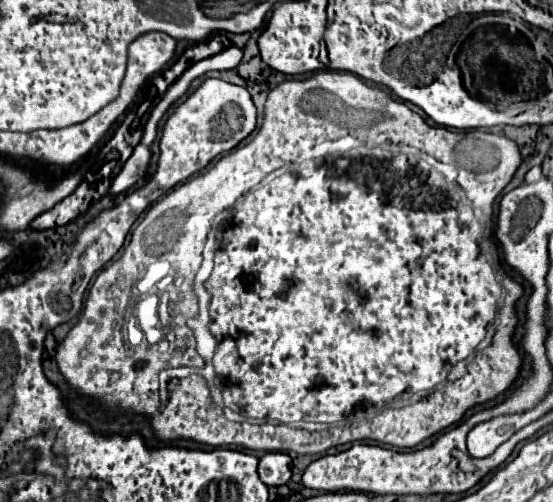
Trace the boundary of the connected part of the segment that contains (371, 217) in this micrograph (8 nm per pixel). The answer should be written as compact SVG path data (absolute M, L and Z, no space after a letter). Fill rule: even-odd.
M317 71L317 72L315 72L315 73L313 73L313 74L312 74L312 75L311 75L311 77L309 77L309 79L305 79L305 81L295 81L295 79L291 79L291 81L285 81L285 83L281 83L281 85L277 85L277 87L275 87L275 89L273 89L273 91L271 91L271 93L269 93L269 97L267 97L267 103L265 103L265 117L263 117L263 125L261 125L261 127L259 127L259 129L257 129L257 133L255 133L255 137L253 137L253 139L251 139L251 141L249 141L249 143L247 143L247 145L239 145L239 147L235 147L235 149L233 149L233 151L229 151L229 153L227 153L227 155L225 155L225 157L221 157L221 159L219 159L219 161L217 161L217 163L215 163L215 165L213 165L213 167L209 167L209 169L207 169L207 171L205 171L205 173L203 173L203 175L199 175L199 177L193 177L193 179L189 179L189 181L185 181L185 183L183 183L183 185L179 185L179 187L175 187L175 189L173 189L173 191L171 191L171 193L169 193L169 195L167 195L167 197L163 197L163 199L161 199L161 201L156 201L156 202L155 202L155 204L153 204L153 205L152 205L152 206L151 206L151 207L150 207L150 209L149 209L149 210L147 210L147 211L146 211L146 213L145 213L145 219L143 219L143 221L141 221L141 223L138 223L138 225L136 225L136 227L135 227L135 228L134 228L134 230L133 230L133 231L132 231L132 235L131 235L131 240L130 240L130 242L129 242L129 244L128 244L128 245L127 245L127 246L126 246L126 247L124 247L124 250L123 250L123 255L121 255L121 257L119 257L119 259L115 259L115 261L111 261L111 263L109 263L109 265L107 265L107 267L105 267L105 269L103 269L103 271L101 271L101 273L99 273L99 277L97 277L97 279L95 279L95 283L93 283L93 287L91 287L91 291L89 291L89 297L87 297L87 301L85 301L85 311L83 311L83 315L81 315L81 319L79 319L79 323L77 323L77 325L75 325L75 327L73 327L73 329L71 329L71 331L69 331L69 333L67 333L67 337L65 337L65 341L63 341L63 343L61 343L61 345L59 345L59 347L57 347L57 355L55 355L55 361L57 361L57 367L59 367L59 371L61 371L61 375L63 375L63 377L65 377L65 381L67 381L67 383L69 383L69 385L71 385L71 389L73 389L73 391L75 391L75 393L79 393L79 395L85 395L85 397L89 397L89 399L91 399L91 401L93 401L93 405L95 405L95 407L97 407L97 411L109 411L109 413L113 413L113 415L119 415L119 413L121 413L121 415L123 415L123 413L143 413L143 415L149 415L149 417L153 417L153 419L151 419L151 429L153 429L153 433L155 433L155 437L157 437L157 439L161 439L161 441L175 441L175 439L191 439L191 441L197 441L197 443L205 443L205 445L207 445L207 444L208 444L208 445L210 445L210 446L212 446L212 447L214 447L214 448L217 448L217 447L226 447L226 448L227 448L227 447L243 447L243 449L251 449L251 451L285 451L285 453L291 453L291 451L295 451L295 453L323 453L323 451L327 451L327 449L331 449L331 447L333 447L333 445L335 445L335 447L337 447L337 445L343 445L343 443L353 443L353 441L363 441L363 439L371 439L371 441L379 441L379 443L385 443L385 445L393 445L393 447L399 447L399 449L415 449L415 447L417 447L417 445L419 445L419 443L423 443L423 441L425 441L425 439L429 439L429 437L433 437L433 435L435 435L435 433L439 433L439 431L443 431L443 429L447 429L447 427L451 427L451 425L455 425L455 423L457 423L457 421L459 421L459 419L461 419L461 417L463 417L463 415L465 415L465 411L467 411L467 409L471 409L471 407L475 407L475 405L481 405L481 403L487 403L487 401L493 401L493 399L497 399L497 397L501 397L501 395L505 395L505 393L507 393L507 391L509 391L509 387L511 387L511 385L513 385L513 381L515 381L515 379L517 379L517 377L519 377L519 371L521 371L521 365L523 365L523 357L521 357L521 353L519 353L519 349L517 349L517 347L515 347L515 343L513 343L513 333L515 333L515 327L517 327L517 311L515 311L515 303L517 303L517 301L519 301L519 297L521 297L521 295L523 295L523 287L521 287L521 285L519 285L519 283L517 283L517 282L516 282L516 281L515 281L515 280L514 280L514 279L513 279L513 278L512 278L512 277L510 277L510 276L509 276L509 275L505 275L505 276L504 276L504 272L498 272L498 271L497 271L497 269L496 269L496 265L497 265L497 264L496 264L496 263L495 263L495 261L494 261L494 260L495 260L495 259L496 259L496 258L495 258L495 256L491 256L491 255L496 255L496 252L497 252L497 250L488 250L488 249L495 249L495 248L496 248L496 245L495 245L495 244L493 244L493 243L494 243L494 242L493 242L493 238L492 238L492 233L493 233L493 229L494 229L494 212L493 212L493 203L495 203L495 199L497 199L497 197L499 197L499 195L501 195L501 191L503 191L503 189L505 189L505 187L507 187L507 185L509 185L509 181L511 181L511 179L513 179L513 175L515 175L515 171L517 171L517 169L519 169L519 165L521 165L521 163L523 163L523 159L521 159L521 153L519 153L519 147L517 147L517 143L515 143L515 141L513 141L513 139L509 139L509 137L505 137L505 135L497 135L497 133L490 133L490 132L487 132L487 131L485 131L485 130L483 130L483 129L475 129L475 130L468 130L468 131L467 131L467 132L464 132L464 131L460 131L460 132L455 132L455 130L451 130L451 129L445 129L445 127L431 127L431 125L427 125L427 123L425 123L425 121L423 121L423 117L421 117L421 115L417 115L417 113L413 113L413 111L411 111L411 109L410 109L410 108L409 108L409 107L408 107L408 106L407 106L407 105L405 105L405 103L401 103L401 101L395 101L395 99L393 99L393 97L391 97L391 95L389 95L389 93L385 93L385 91L383 91L383 90L382 90L382 89L380 89L380 88L378 88L378 87L377 87L377 86L376 86L376 85L373 85L373 84L369 84L369 83L368 83L368 82L367 82L367 81L364 81L364 79L361 79L361 77L357 77L357 75L353 75L353 73L347 73L347 72L342 72L342 71ZM370 156L371 156L371 159L379 159L379 160L385 160L385 159L386 159L386 160L389 160L389 159L390 159L390 160L389 160L389 161L388 161L388 165L389 165L389 167L359 167L359 163L362 163L362 159L363 159L363 161L364 161L364 160L365 160L365 163L366 163L366 162L368 162L368 161L369 161L369 157L370 157ZM424 159L425 159L425 162L427 162L427 164L428 164L428 165L429 165L429 167L422 167L422 166L423 166L423 165L422 165L422 164L423 164L423 163L422 163L422 162L423 162L423 160L424 160ZM207 247L213 247L213 263L215 263L215 267L213 267L213 273L211 273L211 277L209 277L209 279L207 279L207 281L205 281L205 283L203 283L203 287L205 287L205 289L207 289L207 291L209 291L209 295L211 295L211 305L209 305L209 315L211 315L211 321L209 321L209 331L211 331L211 335L215 335L215 339L217 339L217 349L215 349L215 355L213 355L213 359L211 359L211 363L213 363L213 367L215 367L215 373L216 373L216 374L217 374L217 378L216 378L216 379L214 379L214 382L215 382L215 384L217 384L217 385L218 385L218 382L219 382L219 383L220 383L220 384L222 384L222 385L223 385L223 383L225 383L225 384L224 384L224 385L223 385L223 387L220 387L220 388L221 388L221 389L222 389L222 391L221 391L221 397L223 397L223 405L225 405L225 407L229 407L229 409L231 409L231 411L239 411L239 413L241 413L241 415L245 415L245 417L247 417L247 419L248 419L248 422L250 422L250 423L243 423L243 422L241 422L241 423L233 423L233 421L227 421L227 419L225 419L225 417L223 417L223 412L222 412L222 410L221 410L221 409L220 409L220 407L217 407L217 406L216 406L216 405L214 405L214 404L213 404L213 401L212 401L212 398L211 398L211 394L210 394L210 390L209 390L209 388L208 388L208 384L207 384L207 381L205 381L205 379L203 379L203 377L201 377L201 375L197 375L197 373L195 373L195 375L189 375L189 377L186 377L186 378L183 378L183 379L173 379L173 380L171 380L171 381L170 381L170 382L169 382L169 384L168 384L168 391L169 391L169 399L168 399L168 401L167 401L167 403L165 403L165 405L162 405L162 404L161 404L161 402L160 402L160 397L159 397L159 389L157 389L157 383L159 383L159 381L157 381L157 373L159 373L159 371L161 371L161 369L166 369L166 368L174 368L174 367L179 367L179 365L191 365L191 367L201 367L201 365L203 365L203 359L201 359L201 357L199 357L199 355L197 355L197 351L195 351L195 341L193 341L193 337L189 337L189 329L187 329L187 325L185 325L185 322L187 322L187 321L188 321L188 320L189 320L189 319L191 319L191 318L193 318L193 317L196 317L196 316L197 316L197 315L198 315L198 314L199 314L199 311L198 311L198 301L197 301L197 298L196 298L196 297L195 297L195 294L193 294L193 283L194 283L194 279L195 279L195 275L196 275L196 274L197 274L197 271L199 271L199 267L201 267L201 263L203 263L203 251L205 251L205 249L207 249ZM495 316L496 316L496 319L499 319L499 320L500 320L500 323L501 323L501 325L499 325L499 327L497 327L497 333L495 333L495 337L493 337L493 343L491 343L491 347L489 347L489 346L490 346L490 343L481 343L481 341L483 341L483 339L485 339L485 335L487 335L487 327L489 327L489 325L493 325L493 321L495 321ZM477 345L479 345L479 346L478 346L478 347L479 347L479 348L480 348L480 350L482 350L482 349L484 349L484 348L487 348L487 347L489 347L489 349L485 349L485 351L481 351L481 353L479 353L479 355L477 355L477 359L475 359L475 361L473 361L473 363L471 363L471 367L469 367L469 373L467 373L467 375L465 375L465 373L466 373L466 372L467 372L467 367L468 367L468 365L469 365L469 364L470 364L470 362L471 362L471 361L472 361L472 360L473 360L473 359L474 359L474 358L475 358L475 356L474 356L474 355L473 355L473 353L475 353L475 349L477 349ZM437 385L439 385L439 387L441 387L441 389L437 389L437 391L435 391L435 393L433 393L433 395L431 395L431 397L429 397L429 399L425 399L425 401L419 401L419 403L413 403L413 405L407 405L407 407L401 407L401 409L393 409L393 408L392 408L392 403L391 403L391 402L392 402L392 401L393 401L393 399L395 399L395 397L399 397L399 395L401 395L401 393L405 393L405 391L411 391L411 393L419 393L419 391L433 391L433 389L435 389L435 387L437 387ZM357 416L363 416L363 417L364 417L364 418L368 418L368 419L369 419L369 421L361 421L361 423L355 423L355 427L351 427L351 425L352 425L352 424L351 424L351 422L352 422L352 418L357 418ZM317 423L322 423L322 424L327 424L327 425L335 425L335 426L347 426L347 427L343 427L343 429L341 429L341 427L337 427L337 429L327 429L327 431L317 431Z

